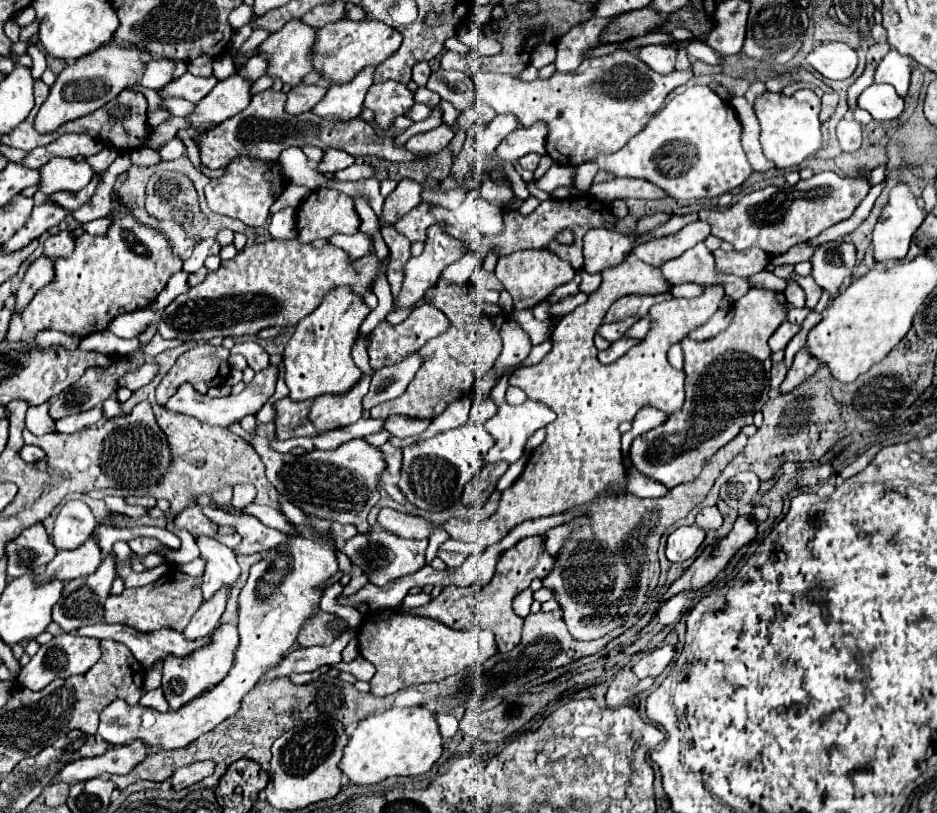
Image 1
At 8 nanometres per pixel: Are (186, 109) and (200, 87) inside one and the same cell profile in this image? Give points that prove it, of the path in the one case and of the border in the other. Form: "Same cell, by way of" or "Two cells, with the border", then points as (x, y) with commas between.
Two cells, with the border (162, 98), (170, 98), (174, 100), (180, 98), (188, 100), (192, 103), (196, 103)

